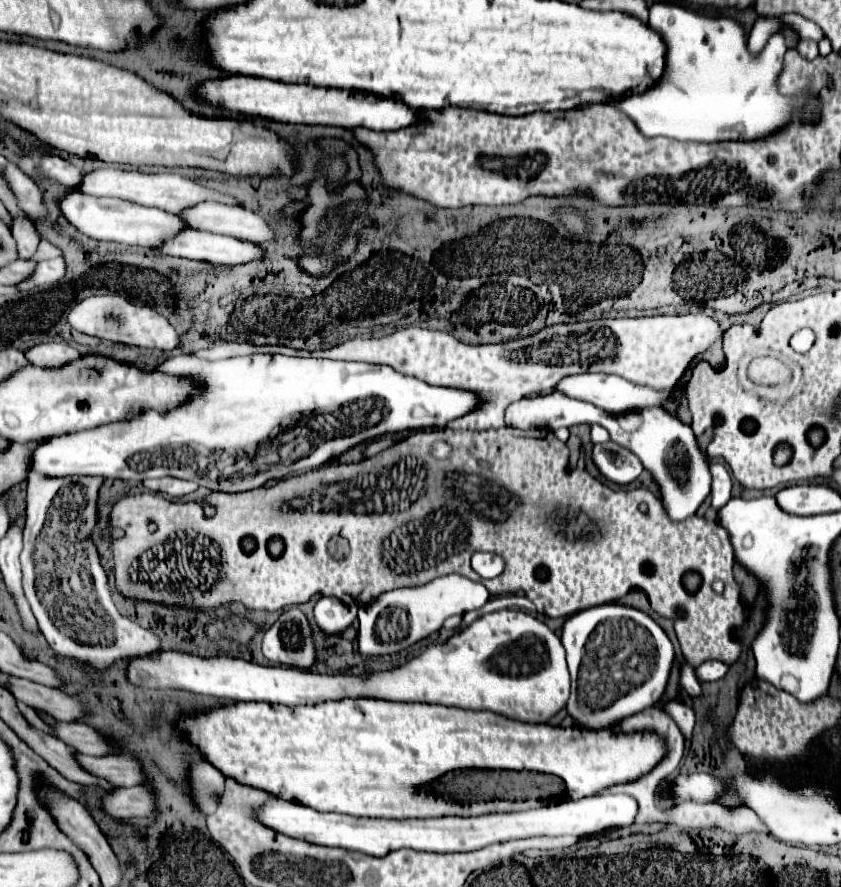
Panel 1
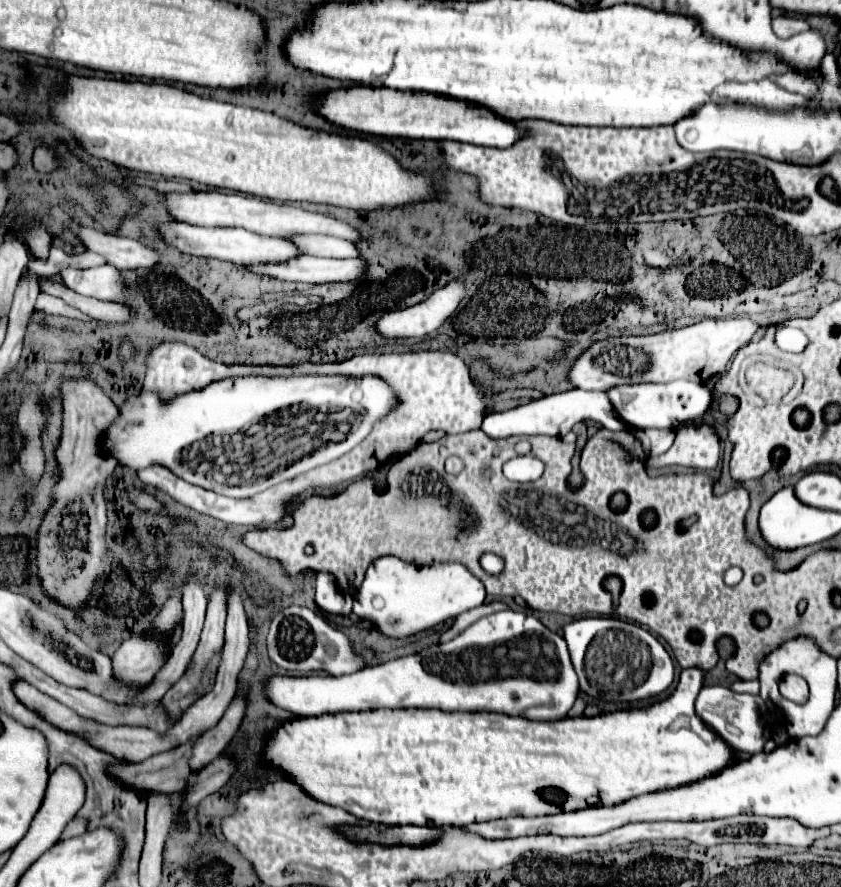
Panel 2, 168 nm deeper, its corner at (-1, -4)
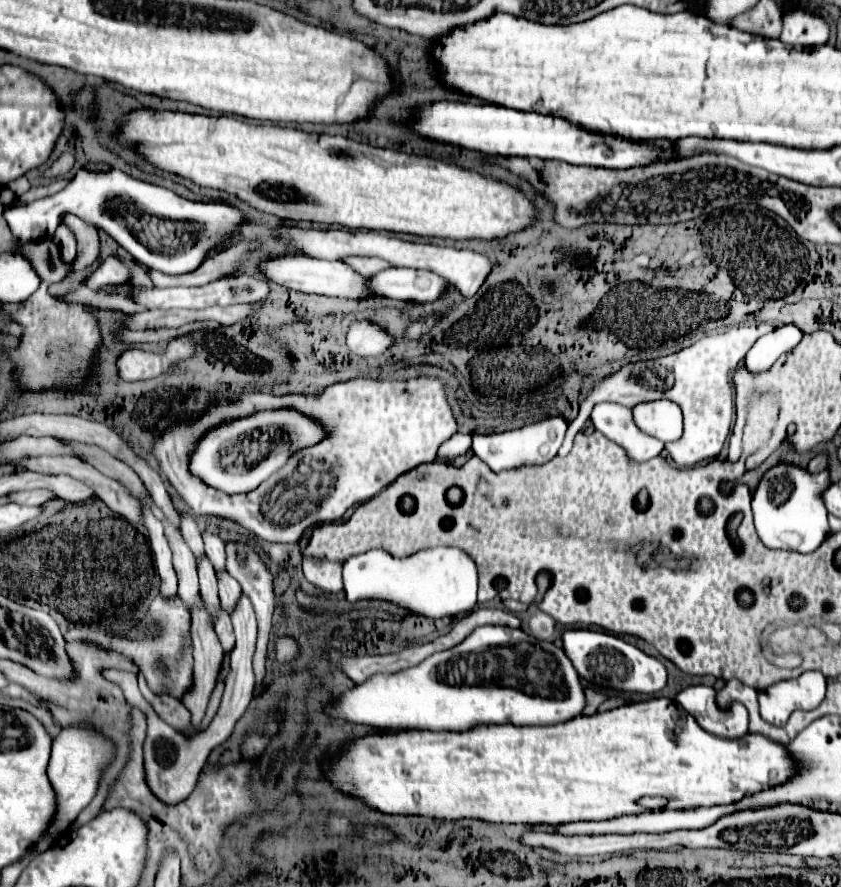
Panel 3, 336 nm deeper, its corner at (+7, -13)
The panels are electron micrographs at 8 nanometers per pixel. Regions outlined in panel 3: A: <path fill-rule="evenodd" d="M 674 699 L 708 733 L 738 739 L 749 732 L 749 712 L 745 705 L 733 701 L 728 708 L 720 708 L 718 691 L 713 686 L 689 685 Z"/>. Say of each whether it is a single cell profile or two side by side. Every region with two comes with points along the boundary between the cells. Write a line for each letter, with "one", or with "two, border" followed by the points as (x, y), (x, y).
A: one

